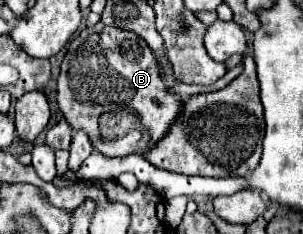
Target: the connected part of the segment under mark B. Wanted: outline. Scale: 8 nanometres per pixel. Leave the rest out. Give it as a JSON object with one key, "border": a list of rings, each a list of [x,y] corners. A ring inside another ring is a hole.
{"border":[[[96,23],[80,31],[66,51],[58,75],[58,107],[72,127],[60,119],[46,133],[46,145],[52,149],[70,149],[72,129],[82,129],[88,133],[94,149],[108,157],[124,157],[130,153],[148,153],[148,149],[152,149],[170,131],[176,117],[180,117],[182,99],[180,95],[170,93],[170,87],[162,79],[162,67],[142,37],[120,27]]]}

